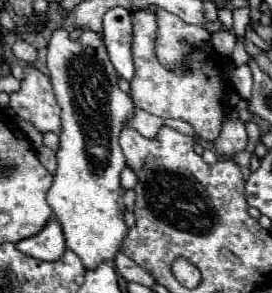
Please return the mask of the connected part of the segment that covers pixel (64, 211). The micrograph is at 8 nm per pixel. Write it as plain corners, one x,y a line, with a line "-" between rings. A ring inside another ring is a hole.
56,29
48,45
48,75
54,87
56,101
62,109
62,135
60,149
56,151
58,169
46,201
52,207
56,219
62,223
66,247
80,257
86,269
96,269
100,263
116,257
128,233
128,227
124,223
126,207
120,197
120,171
126,167
126,159
118,145
118,135
126,121
132,117
134,103
128,93
120,91
116,83
120,75
116,73
108,57
106,45
94,31
84,31
80,39
72,41
64,29

